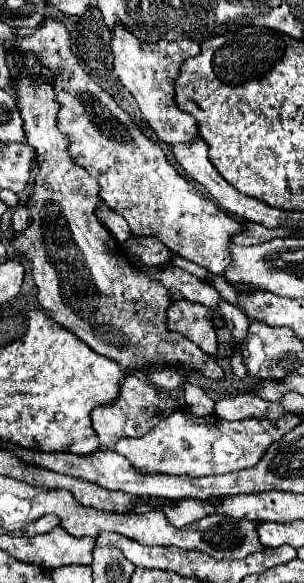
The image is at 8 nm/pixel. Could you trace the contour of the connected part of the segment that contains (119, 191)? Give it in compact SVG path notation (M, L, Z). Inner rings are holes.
M44 21L30 37L18 41L22 49L38 53L54 73L58 73L56 93L62 109L58 127L70 137L70 155L100 183L100 199L122 215L132 233L158 237L176 255L222 275L232 265L230 239L242 231L242 223L216 207L202 195L194 183L186 181L166 159L162 147L150 141L132 121L132 117L86 75L76 55L70 51L70 33L60 21Z

